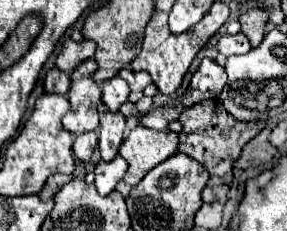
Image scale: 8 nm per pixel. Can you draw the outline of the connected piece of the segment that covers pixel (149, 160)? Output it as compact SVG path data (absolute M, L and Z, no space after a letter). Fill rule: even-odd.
M136 126L120 146L120 156L130 164L124 182L136 186L154 166L178 152L178 134Z

